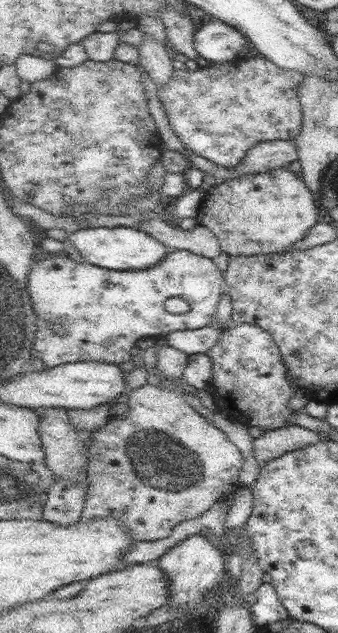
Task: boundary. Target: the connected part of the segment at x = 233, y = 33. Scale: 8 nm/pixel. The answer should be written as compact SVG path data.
M220 19L199 26L195 43L201 57L214 63L228 63L255 53L247 34Z

